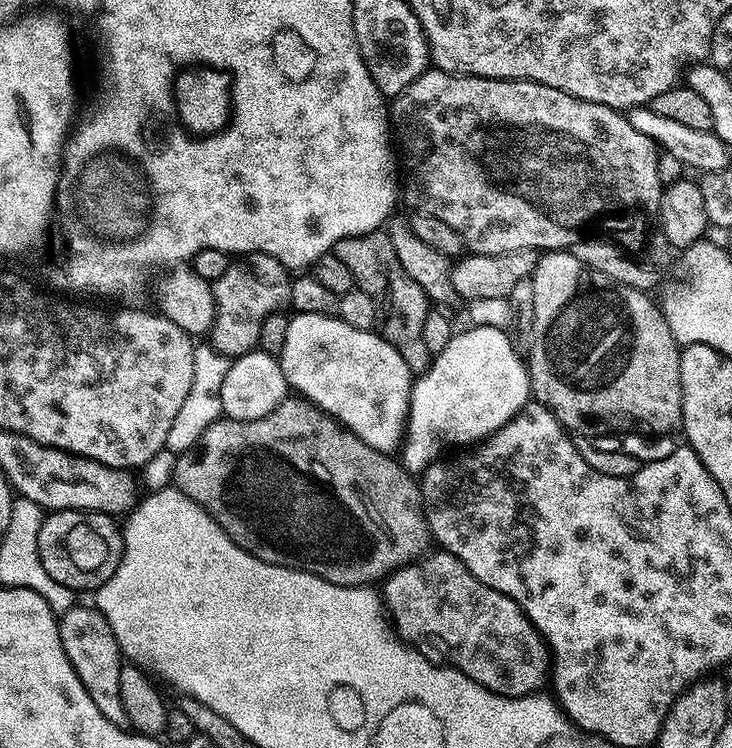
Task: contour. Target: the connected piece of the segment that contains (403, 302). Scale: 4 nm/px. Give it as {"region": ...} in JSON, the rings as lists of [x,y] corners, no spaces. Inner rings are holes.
{"region":[[[377,230],[361,236],[342,238],[342,242],[335,244],[331,252],[342,258],[342,262],[346,262],[355,287],[374,298],[375,331],[379,332],[386,342],[390,342],[390,346],[394,346],[398,354],[402,354],[402,362],[406,362],[413,374],[427,372],[434,354],[426,350],[426,342],[422,339],[422,326],[426,326],[430,301],[422,286],[418,286],[418,282],[414,282],[414,278],[410,278],[410,274],[402,270],[402,262],[398,262],[398,254],[394,254],[391,235],[387,231]]]}

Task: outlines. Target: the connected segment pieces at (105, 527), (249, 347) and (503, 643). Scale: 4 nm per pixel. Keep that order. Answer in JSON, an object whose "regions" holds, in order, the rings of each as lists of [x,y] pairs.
{"regions":[[[[61,508],[52,510],[47,513],[42,522],[42,530],[38,530],[38,554],[42,558],[42,566],[46,566],[46,574],[50,574],[50,578],[54,578],[54,582],[62,582],[62,586],[73,590],[81,590],[80,588],[89,588],[95,590],[103,588],[105,582],[116,573],[116,567],[120,565],[120,559],[124,553],[124,532],[119,523],[115,524],[113,517],[107,512],[79,512],[77,508]]],[[[249,252],[233,259],[228,265],[226,274],[222,274],[222,278],[213,280],[210,284],[216,307],[216,317],[210,333],[211,347],[229,358],[244,356],[247,352],[253,351],[260,343],[262,322],[266,322],[266,318],[270,318],[275,312],[284,312],[289,307],[291,285],[292,276],[289,269],[285,268],[282,262],[278,262],[278,258],[270,258],[270,254]]],[[[436,550],[391,573],[383,581],[382,598],[397,632],[407,633],[408,624],[428,640],[441,640],[453,665],[491,692],[500,696],[531,696],[539,693],[550,672],[550,649],[530,618],[513,600],[478,582],[458,557]]]]}

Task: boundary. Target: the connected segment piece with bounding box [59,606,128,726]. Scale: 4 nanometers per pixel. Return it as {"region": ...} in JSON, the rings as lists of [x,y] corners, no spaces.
{"region":[[[73,606],[59,617],[60,637],[66,650],[66,658],[70,658],[82,686],[86,686],[86,694],[90,694],[90,699],[94,701],[94,706],[98,706],[98,710],[102,710],[102,714],[110,718],[110,722],[127,725],[126,710],[122,710],[122,694],[118,694],[122,653],[114,638],[113,621],[108,621],[109,617],[94,606],[80,607]]]}

